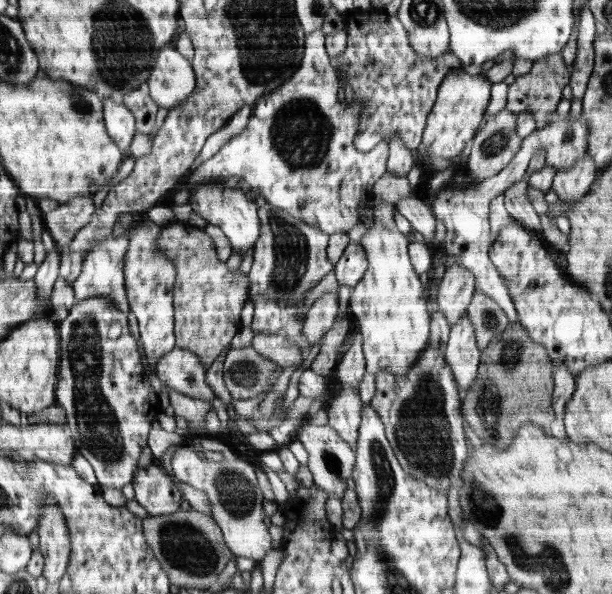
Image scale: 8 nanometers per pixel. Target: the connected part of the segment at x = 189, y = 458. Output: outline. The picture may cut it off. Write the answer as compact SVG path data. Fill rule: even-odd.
M189 444L180 445L172 456L171 467L175 478L203 491L211 503L211 518L223 532L227 546L235 557L249 557L256 562L271 549L273 537L263 521L263 493L257 481L255 466L229 453L224 463L206 462L198 457Z

